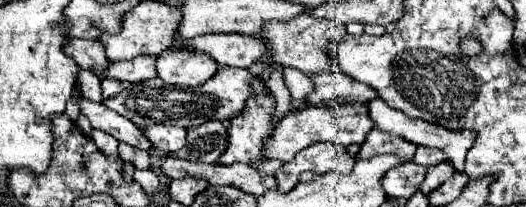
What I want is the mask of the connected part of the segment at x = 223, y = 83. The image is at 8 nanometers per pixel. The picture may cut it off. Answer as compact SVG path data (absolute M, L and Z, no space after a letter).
M219 68L217 74L197 88L175 88L167 86L163 80L153 78L145 82L131 84L111 100L103 100L103 104L117 114L131 120L139 130L145 130L151 124L179 124L183 128L191 128L195 124L203 124L209 120L229 120L243 112L247 94L253 92L251 80L257 78L245 68Z

